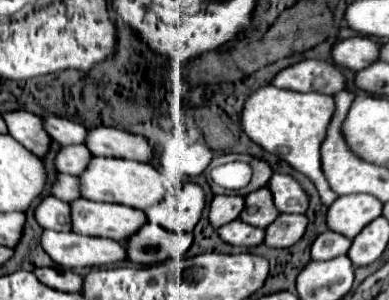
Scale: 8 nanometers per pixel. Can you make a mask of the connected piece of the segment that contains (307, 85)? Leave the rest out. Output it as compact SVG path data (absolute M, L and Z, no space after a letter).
M307 59L275 75L273 85L291 91L315 91L315 93L335 95L345 89L347 79L335 63Z

